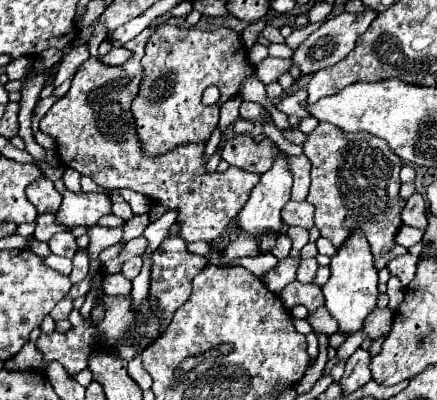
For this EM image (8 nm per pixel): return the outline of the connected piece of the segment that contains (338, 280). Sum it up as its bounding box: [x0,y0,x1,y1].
[322,233,378,337]

